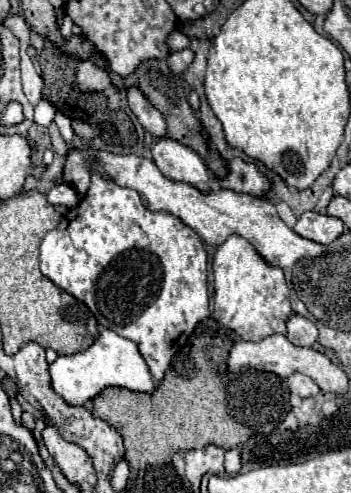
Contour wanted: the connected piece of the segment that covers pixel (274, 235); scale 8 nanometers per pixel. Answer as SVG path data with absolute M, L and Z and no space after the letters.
M72 149L66 165L64 165L64 179L81 195L85 195L90 185L91 162L99 163L112 181L116 181L120 187L136 189L142 203L148 211L166 211L178 219L182 219L188 227L192 227L198 237L208 245L222 245L230 235L244 237L256 253L272 267L280 267L282 271L292 271L300 259L320 259L324 255L324 245L316 241L308 241L294 233L274 211L274 203L250 195L240 195L228 189L210 191L208 195L200 193L192 185L186 183L174 183L166 179L154 161L138 155L112 155L106 151L82 151Z

